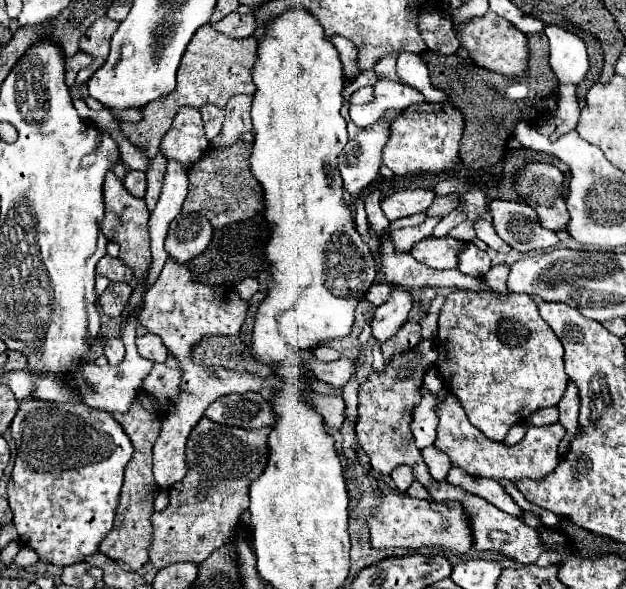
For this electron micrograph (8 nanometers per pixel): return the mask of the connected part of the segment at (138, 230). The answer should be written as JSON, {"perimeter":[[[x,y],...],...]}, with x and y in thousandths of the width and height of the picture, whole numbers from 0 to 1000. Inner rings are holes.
{"perimeter":[[[179,290],[169,294],[166,304],[166,372],[163,372],[163,396],[169,399],[173,409],[182,409],[192,416],[192,430],[188,436],[214,457],[217,463],[217,477],[233,463],[233,457],[240,453],[240,392],[236,392],[236,372],[240,362],[233,355],[230,338],[217,338],[214,331],[208,331],[198,314],[195,304],[188,304]]]}

